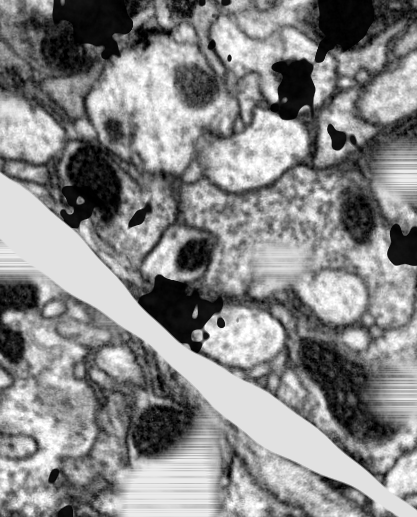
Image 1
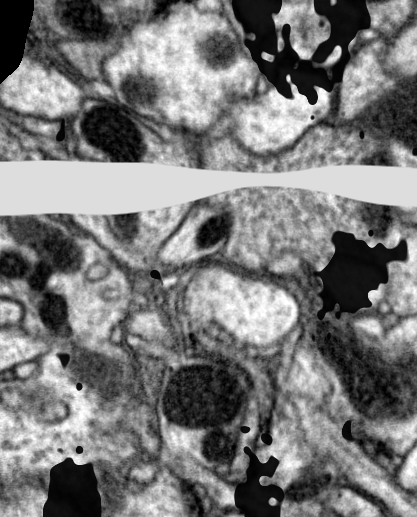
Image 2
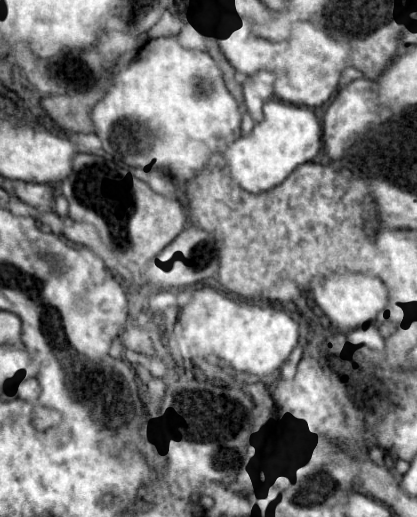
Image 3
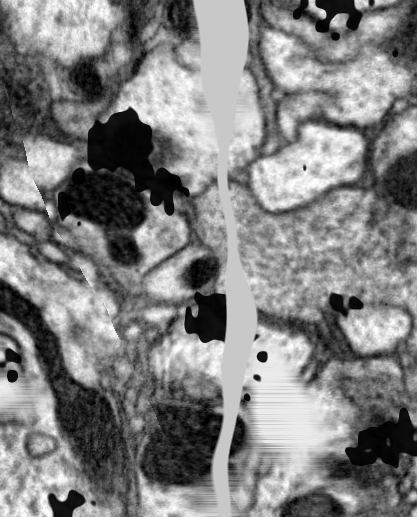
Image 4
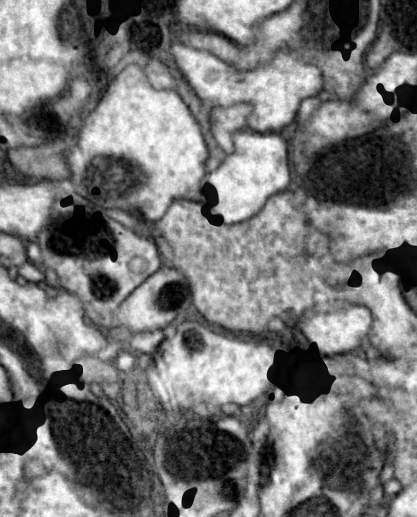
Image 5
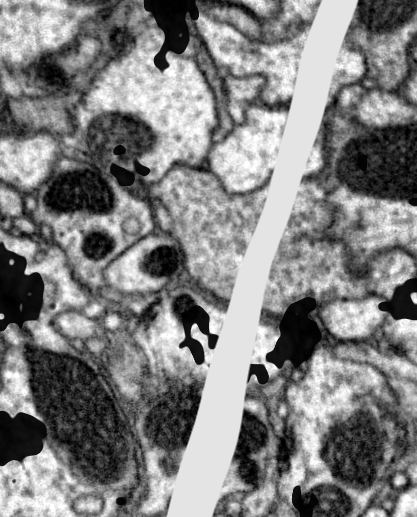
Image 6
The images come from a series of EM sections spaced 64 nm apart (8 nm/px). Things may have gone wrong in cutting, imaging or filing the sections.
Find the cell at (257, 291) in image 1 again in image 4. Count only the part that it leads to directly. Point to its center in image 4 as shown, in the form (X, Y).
(309, 315)

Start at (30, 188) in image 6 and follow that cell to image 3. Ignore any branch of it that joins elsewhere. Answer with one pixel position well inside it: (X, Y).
(24, 155)

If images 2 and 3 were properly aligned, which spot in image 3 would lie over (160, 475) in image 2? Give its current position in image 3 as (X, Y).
(168, 491)

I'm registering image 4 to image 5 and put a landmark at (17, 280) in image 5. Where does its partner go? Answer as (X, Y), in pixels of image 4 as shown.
(36, 259)

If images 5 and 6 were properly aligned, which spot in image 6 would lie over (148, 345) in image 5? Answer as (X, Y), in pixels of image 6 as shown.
(140, 307)

